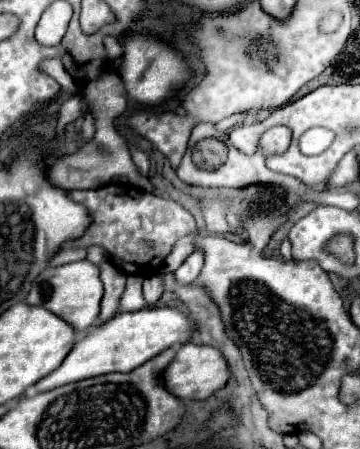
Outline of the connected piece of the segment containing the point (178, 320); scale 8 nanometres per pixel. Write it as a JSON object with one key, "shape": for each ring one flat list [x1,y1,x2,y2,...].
{"shape":[[164,306,164,308,144,308,138,312,120,312,118,316,96,328,92,334,78,340,72,352,64,358,64,362,46,378,36,382,34,388,38,392,46,392,70,382,78,382,108,372,132,372,150,358,172,348,174,344,186,344,194,332,196,332,194,322,178,308]]}

